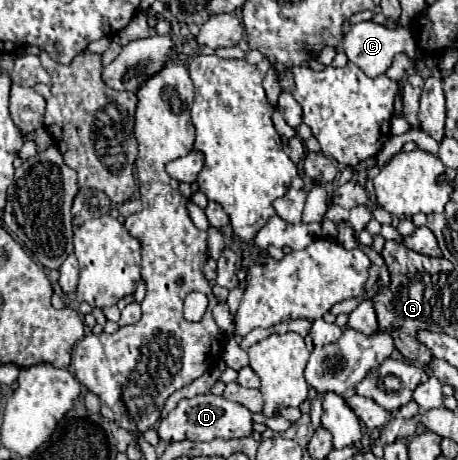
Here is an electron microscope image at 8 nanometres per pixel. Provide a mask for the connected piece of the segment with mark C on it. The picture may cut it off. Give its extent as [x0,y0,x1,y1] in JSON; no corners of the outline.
[342,22,410,78]

